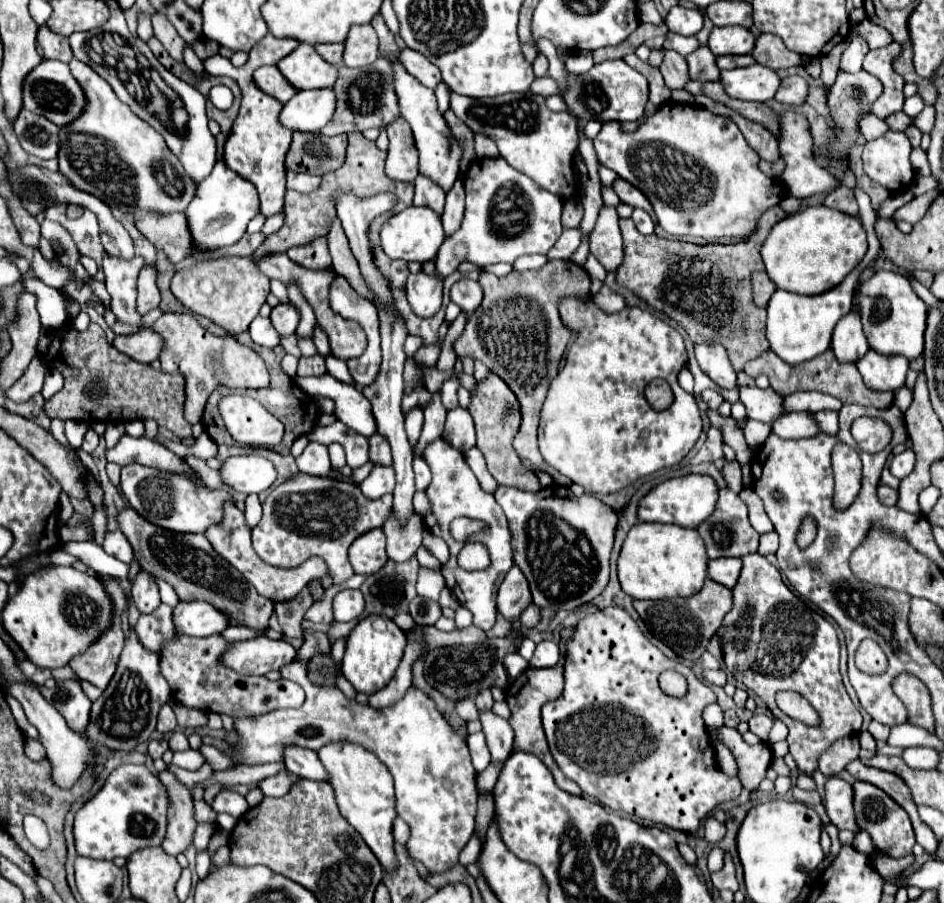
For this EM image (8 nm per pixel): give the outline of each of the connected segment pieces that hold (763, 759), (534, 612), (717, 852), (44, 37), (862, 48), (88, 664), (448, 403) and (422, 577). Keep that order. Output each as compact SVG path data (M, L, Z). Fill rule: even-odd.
M720 727L714 733L710 731L710 737L720 739L730 747L738 763L738 779L742 781L742 787L754 791L760 785L760 781L766 777L766 769L772 763L772 749L766 743L748 745L742 739L742 735L730 727Z
M534 603L528 605L528 609L522 611L522 617L520 617L520 623L524 629L532 629L540 623L540 607L536 607Z
M714 847L708 855L708 869L710 869L710 873L714 873L714 871L720 871L722 867L724 867L724 851Z
M46 25L38 29L38 45L42 47L44 59L56 59L62 63L70 63L70 59L72 59L72 49L70 49L68 37L52 33Z
M854 33L848 35L848 47L842 53L842 61L840 61L840 69L848 71L848 73L858 73L862 69L862 61L866 57L866 53L870 51L866 41L862 41L862 37L854 37Z
M114 595L114 625L96 641L102 643L100 647L90 647L84 655L78 655L70 661L72 671L96 685L98 689L106 689L106 685L110 683L116 665L118 665L118 657L122 653L122 645L124 645L124 635L120 629L120 611L124 607L124 595Z
M450 377L450 379L444 381L444 385L442 385L442 403L444 403L444 407L446 407L448 411L454 409L454 407L458 407L458 397L456 397L458 387L460 387L460 383L458 383L456 377Z
M420 567L418 571L418 583L416 583L416 591L422 597L430 597L436 599L440 597L440 591L444 589L444 577L440 573L440 569L430 569L430 567Z

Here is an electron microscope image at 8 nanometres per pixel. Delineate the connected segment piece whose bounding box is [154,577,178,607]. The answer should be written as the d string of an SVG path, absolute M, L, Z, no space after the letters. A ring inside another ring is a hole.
M154 577L154 581L156 581L158 589L160 589L160 599L162 599L162 603L168 603L170 607L176 607L176 605L178 605L178 595L174 593L174 589L172 589L166 581L162 581L162 579L158 579L158 577Z

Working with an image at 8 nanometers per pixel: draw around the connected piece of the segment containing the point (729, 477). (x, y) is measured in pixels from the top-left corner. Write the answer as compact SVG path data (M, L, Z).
M726 461L722 467L722 473L724 473L728 487L734 493L740 493L742 491L742 467L736 461Z

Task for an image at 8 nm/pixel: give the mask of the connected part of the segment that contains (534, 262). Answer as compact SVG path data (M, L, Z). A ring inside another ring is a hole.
M526 255L526 257L518 257L518 261L514 261L514 269L516 271L528 271L528 269L540 269L544 263L548 261L546 255Z

